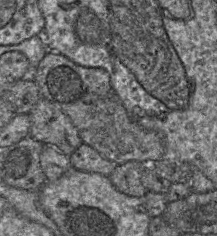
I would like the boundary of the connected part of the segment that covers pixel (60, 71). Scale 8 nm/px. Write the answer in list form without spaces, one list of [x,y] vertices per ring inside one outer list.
[[[48,51],[35,70],[34,80],[42,98],[59,106],[70,117],[82,141],[116,165],[128,161],[150,165],[163,157],[162,135],[141,127],[129,117],[105,69],[84,67],[63,54]]]

